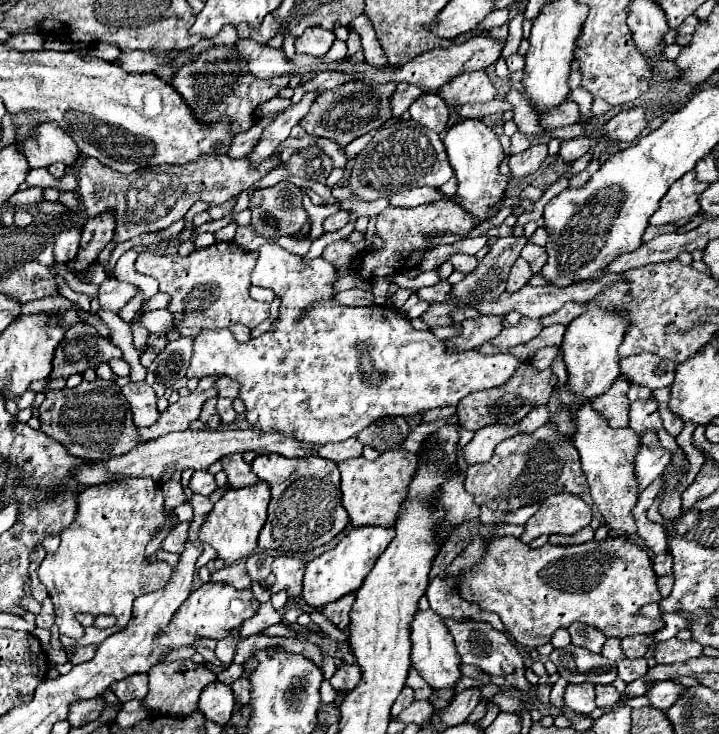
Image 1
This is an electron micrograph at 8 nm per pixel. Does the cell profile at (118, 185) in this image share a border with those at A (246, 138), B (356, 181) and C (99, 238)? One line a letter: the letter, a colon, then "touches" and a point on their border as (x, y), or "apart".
A: touches (235, 158)
B: apart
C: touches (114, 217)

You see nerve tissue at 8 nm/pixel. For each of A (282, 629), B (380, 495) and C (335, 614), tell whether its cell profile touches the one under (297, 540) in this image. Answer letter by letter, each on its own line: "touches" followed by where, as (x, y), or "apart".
A: apart
B: touches (340, 494)
C: apart

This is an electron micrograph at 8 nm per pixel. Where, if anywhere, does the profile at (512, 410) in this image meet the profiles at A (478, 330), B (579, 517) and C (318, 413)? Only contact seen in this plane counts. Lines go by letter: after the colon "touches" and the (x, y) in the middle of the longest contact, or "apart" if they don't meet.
A: apart
B: apart
C: touches (491, 387)

